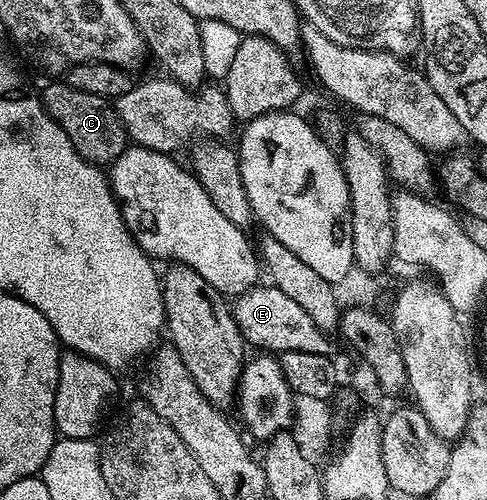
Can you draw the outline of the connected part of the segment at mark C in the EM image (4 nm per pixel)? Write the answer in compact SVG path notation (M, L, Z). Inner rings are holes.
M52 80L42 90L44 110L56 121L58 128L70 136L70 144L78 152L78 156L87 162L94 162L104 168L115 162L122 152L128 149L130 141L123 128L122 120L116 114L116 107L109 99L94 96L94 92L78 92L78 88L70 88L67 81Z

